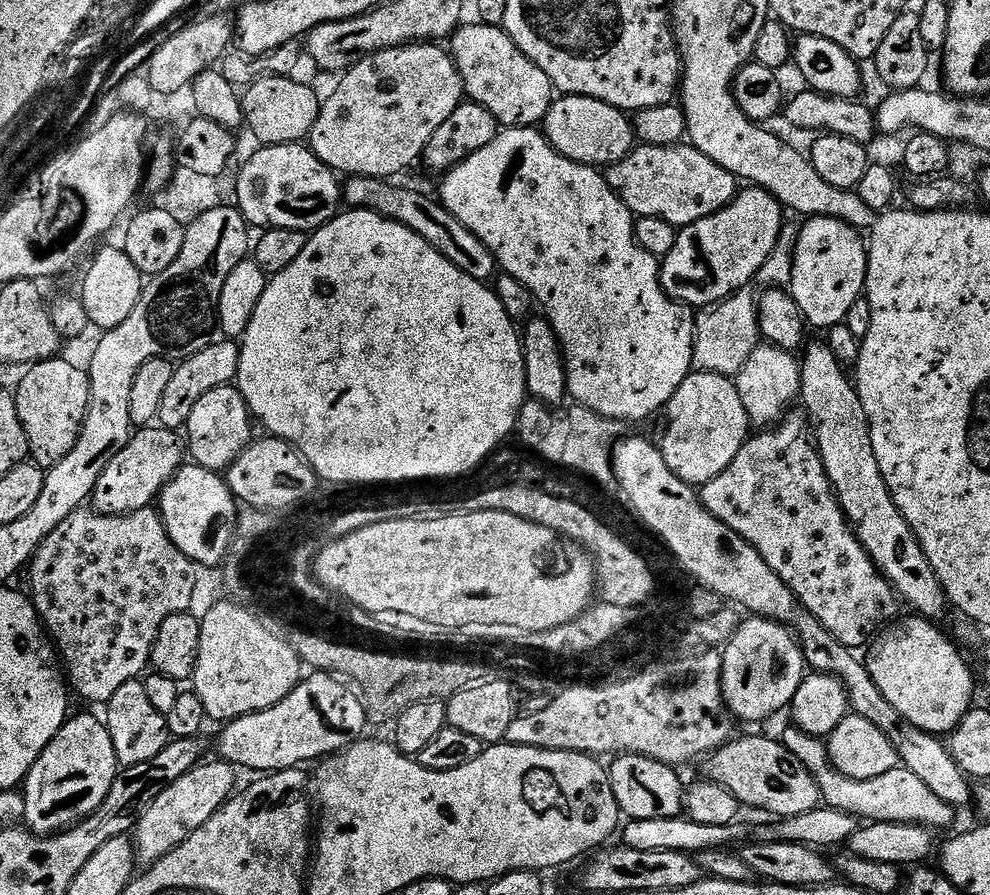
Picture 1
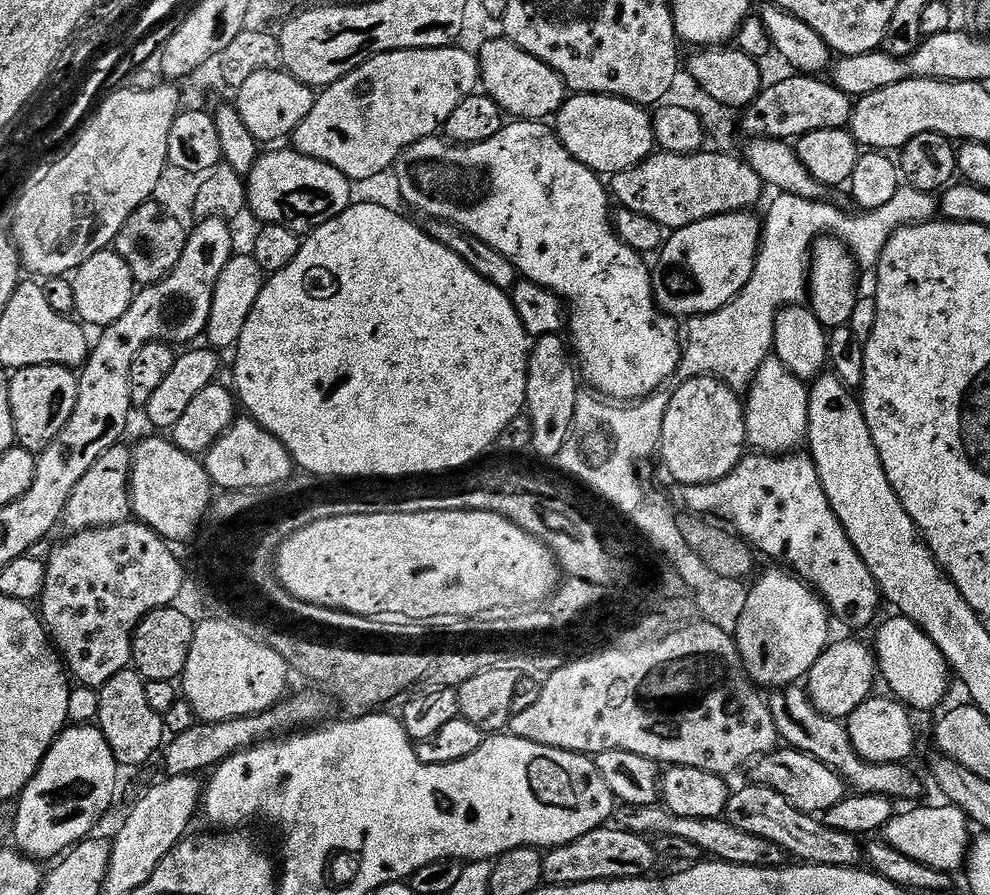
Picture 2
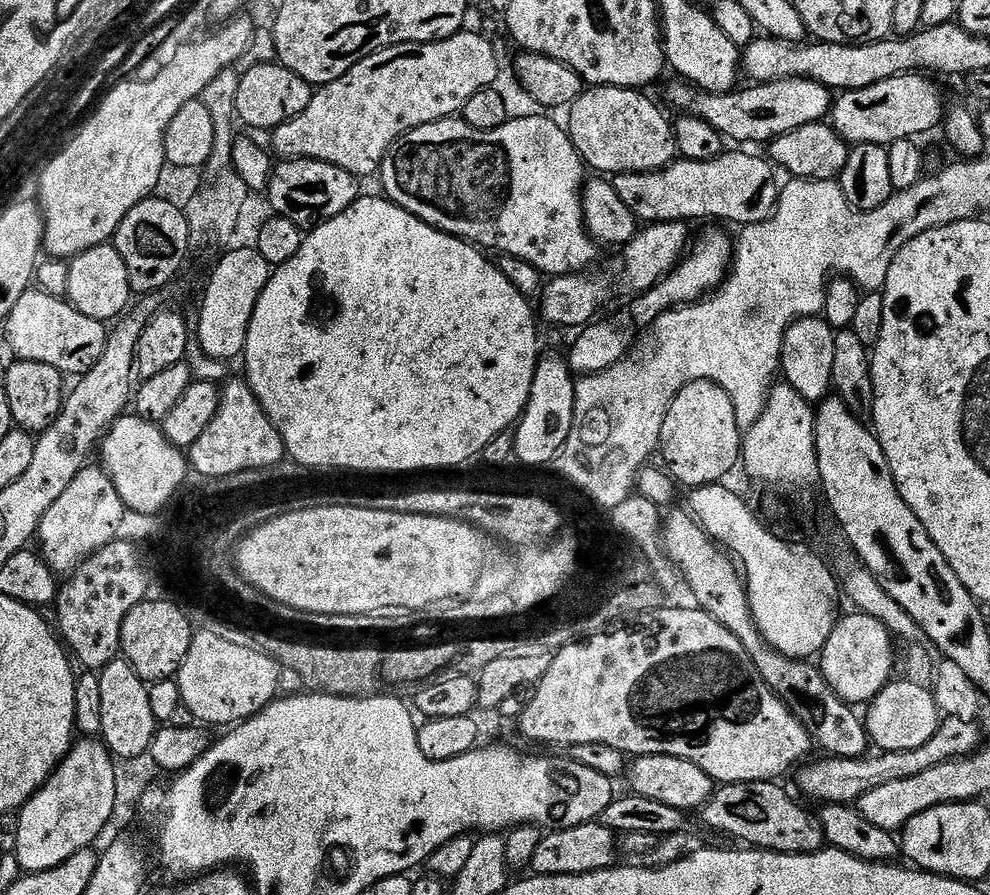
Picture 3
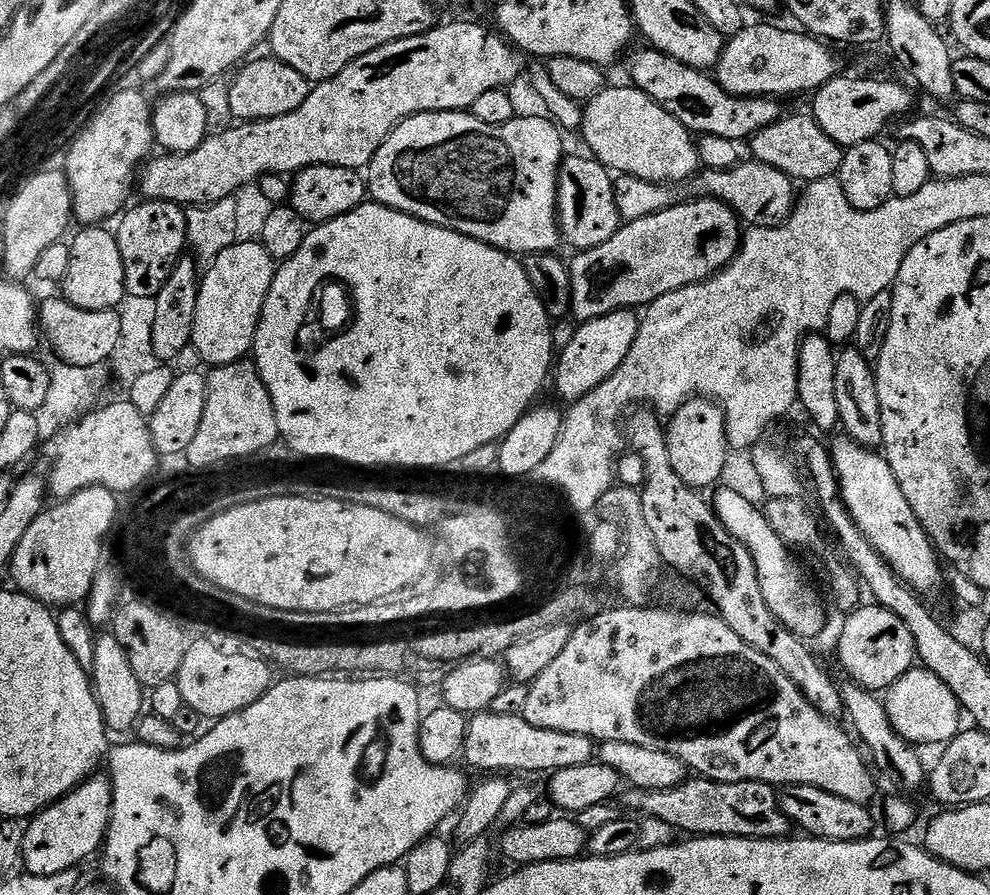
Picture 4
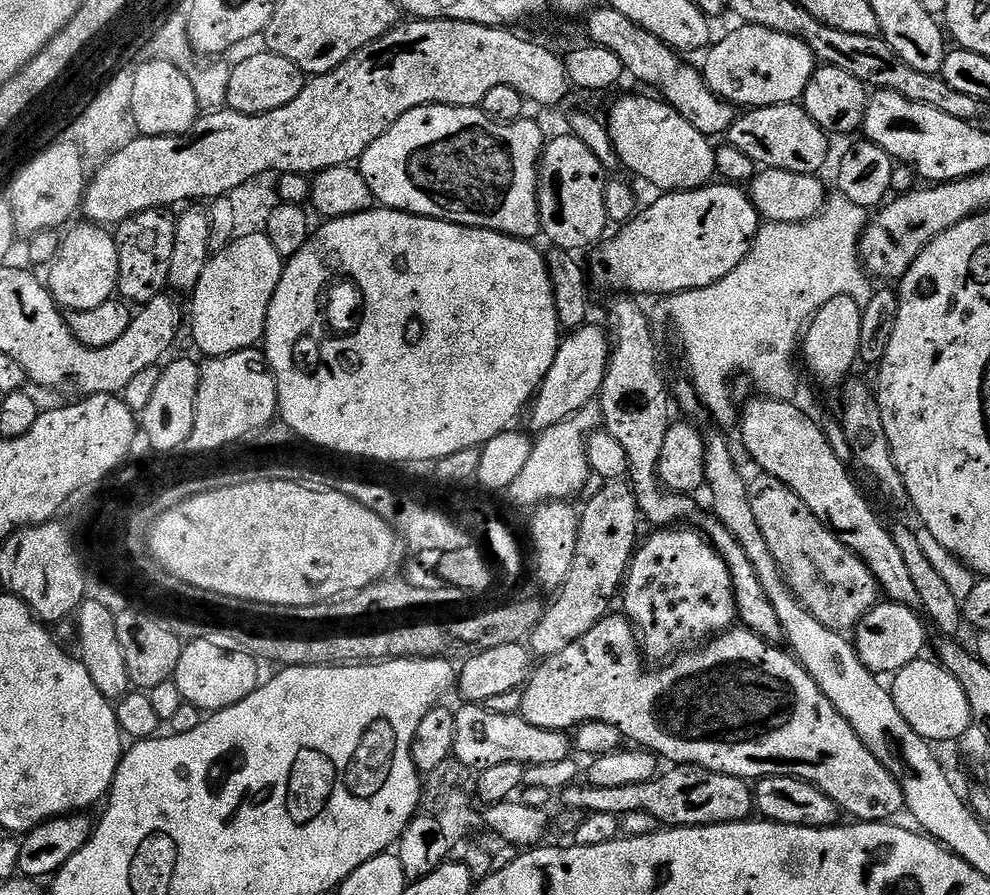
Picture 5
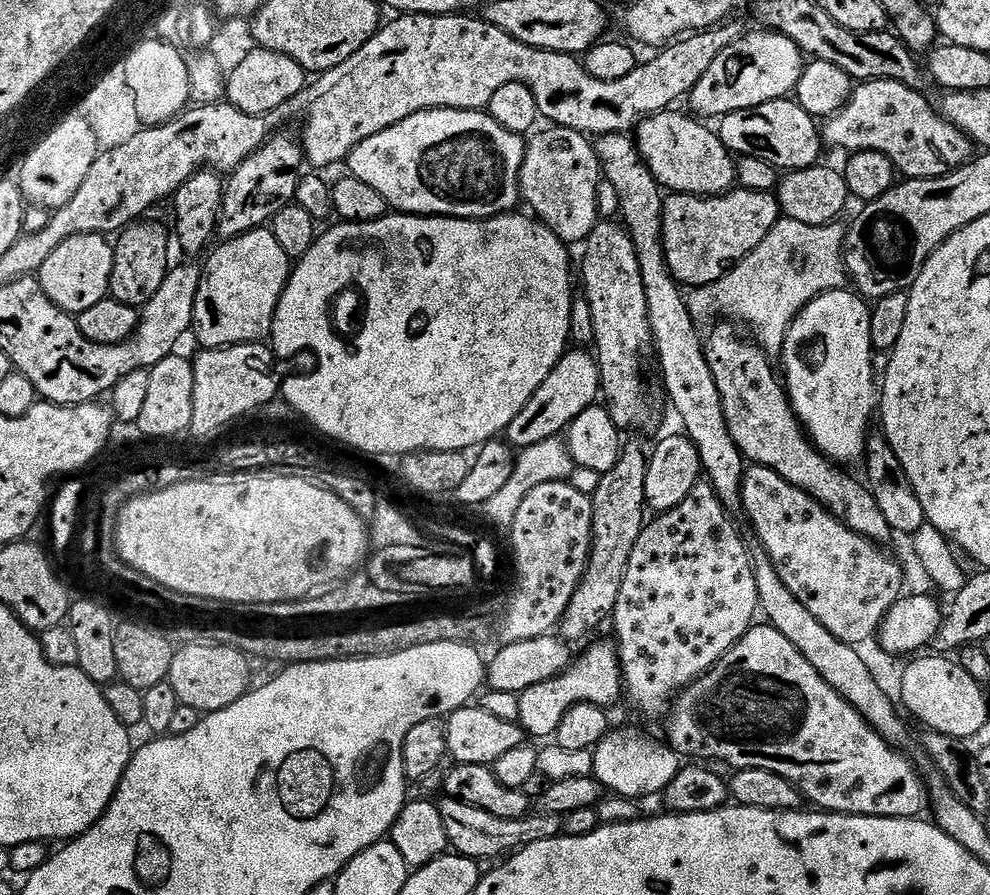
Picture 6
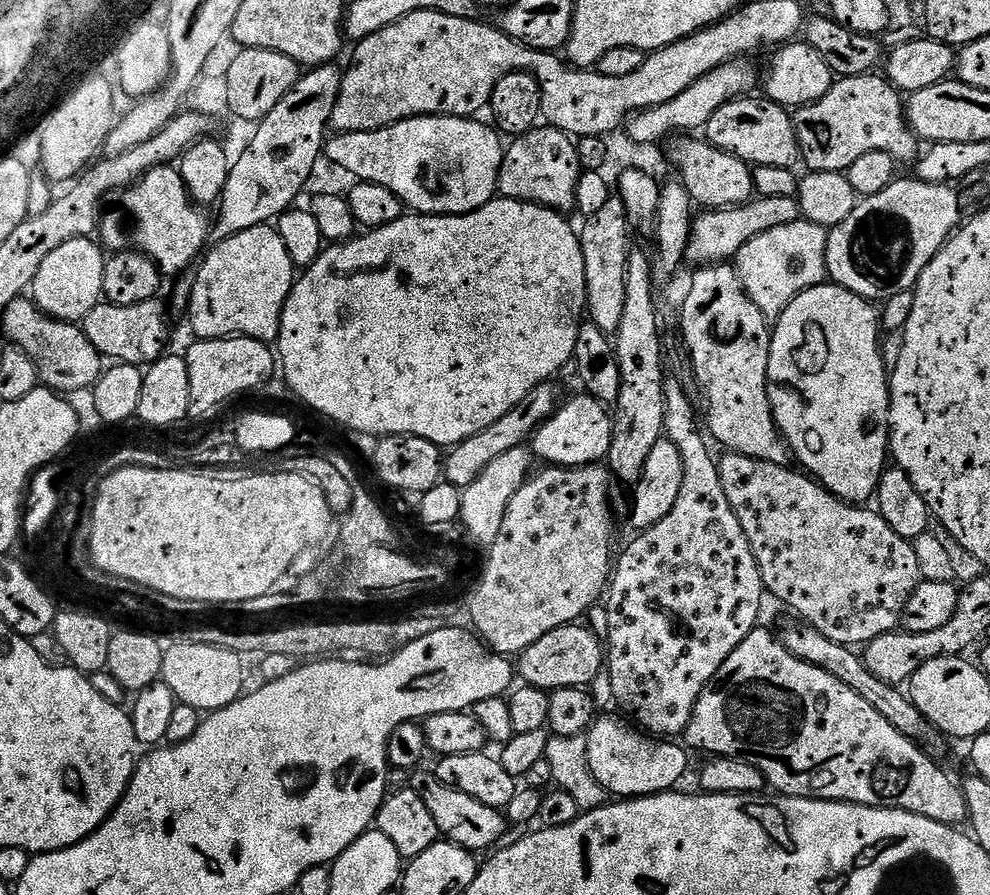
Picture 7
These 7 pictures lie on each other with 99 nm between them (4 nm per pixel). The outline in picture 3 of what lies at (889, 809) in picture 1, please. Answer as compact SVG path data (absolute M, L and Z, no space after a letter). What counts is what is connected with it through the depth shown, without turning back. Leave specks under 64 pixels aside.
M687 511L676 512L665 519L662 524L662 541L665 555L676 566L683 583L688 583L695 603L706 614L710 614L738 642L742 642L742 650L750 654L756 663L758 674L776 692L777 698L796 715L804 729L811 736L817 749L825 748L832 758L849 756L859 760L865 755L866 749L860 745L862 740L862 720L856 717L857 709L844 701L832 689L830 682L820 672L815 663L807 660L788 660L782 653L771 647L762 636L748 601L748 585L738 567L737 561L716 541L711 540L703 528Z

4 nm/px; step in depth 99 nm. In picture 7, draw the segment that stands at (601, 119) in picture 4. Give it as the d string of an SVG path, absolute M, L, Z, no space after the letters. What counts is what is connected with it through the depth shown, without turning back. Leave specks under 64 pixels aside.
M700 138L700 140L676 140L672 144L672 149L667 149L666 155L674 172L676 170L680 175L677 176L679 183L692 195L693 205L704 210L736 208L753 199L752 168L733 152L724 152L721 148L715 148L708 143L707 139Z

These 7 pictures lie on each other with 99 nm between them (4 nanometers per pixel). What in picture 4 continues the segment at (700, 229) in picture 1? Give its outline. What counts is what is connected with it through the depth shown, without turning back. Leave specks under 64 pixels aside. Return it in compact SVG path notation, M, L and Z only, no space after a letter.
M632 310L611 312L605 316L599 316L593 320L583 321L580 329L568 340L564 349L559 349L558 359L554 364L554 384L556 380L556 392L567 402L575 402L582 399L594 386L602 386L606 378L626 362L626 354L630 346L634 346L636 332L640 328L637 313Z

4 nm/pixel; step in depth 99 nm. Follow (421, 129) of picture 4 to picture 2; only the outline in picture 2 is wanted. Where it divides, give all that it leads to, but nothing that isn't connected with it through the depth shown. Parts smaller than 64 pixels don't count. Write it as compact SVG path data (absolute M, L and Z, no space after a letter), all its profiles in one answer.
M517 119L515 122L505 123L504 129L498 134L494 134L494 138L486 138L486 142L463 146L453 146L447 139L441 138L439 135L428 136L425 140L414 142L414 146L410 146L401 154L400 159L394 165L395 172L396 184L400 187L400 196L410 207L425 212L425 217L433 220L447 220L454 223L462 231L469 232L474 238L486 242L486 246L494 246L494 250L498 250L498 254L506 254L506 258L510 258L510 262L514 262L517 273L523 279L550 289L564 301L566 328L569 333L572 331L570 344L574 349L575 359L578 361L579 375L589 389L612 402L635 402L661 391L665 387L664 383L671 376L677 375L682 355L682 332L681 329L680 332L676 329L677 321L668 313L662 312L652 296L652 274L649 265L644 265L647 264L645 257L630 250L630 246L626 246L626 242L617 238L616 227L612 224L614 208L610 203L610 192L605 181L597 173L582 166L582 162L578 162L578 158L574 158L570 154L570 150L566 150L562 146L555 131L547 123Z

